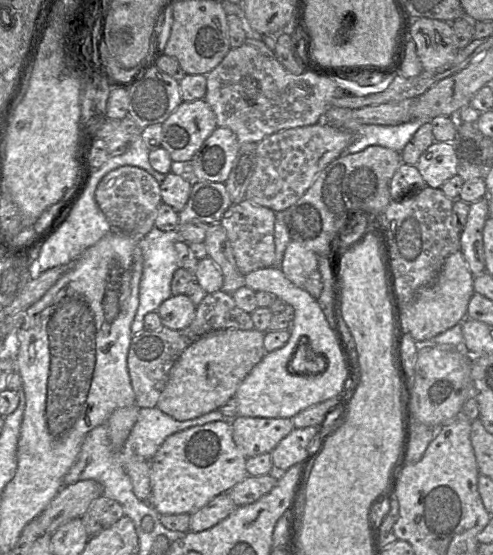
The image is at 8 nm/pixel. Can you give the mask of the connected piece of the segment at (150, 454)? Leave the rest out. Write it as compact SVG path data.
M157 407L140 408L137 421L131 429L124 449L133 450L136 455L149 461L154 457L166 438L172 434L217 421L232 426L234 419L215 410L194 419L177 421Z

